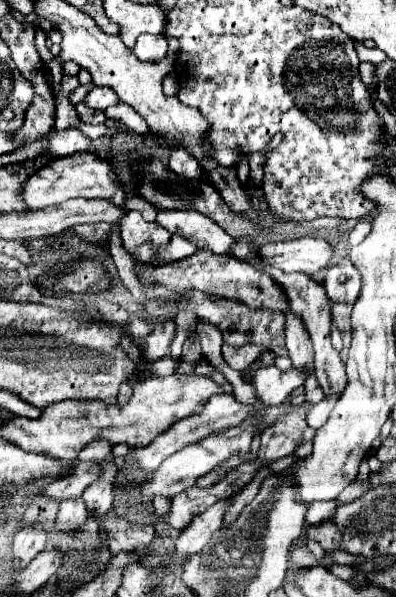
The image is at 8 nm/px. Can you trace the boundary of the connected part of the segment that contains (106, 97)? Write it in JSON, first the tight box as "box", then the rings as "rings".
{"box":[85,86,119,110],"rings":[[[97,86],[85,96],[85,104],[89,108],[97,108],[97,110],[105,110],[105,108],[113,106],[117,100],[119,98],[111,88],[97,88]]]}

